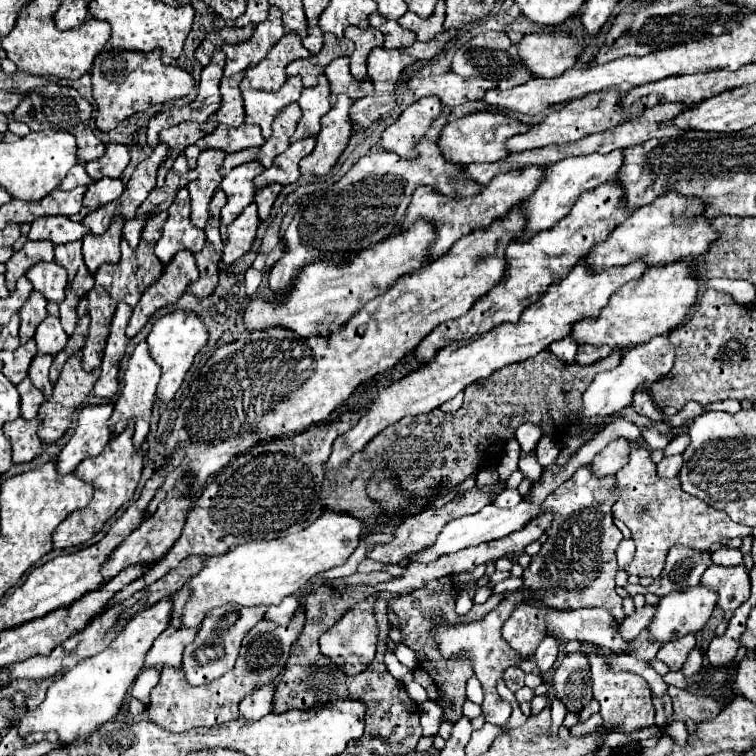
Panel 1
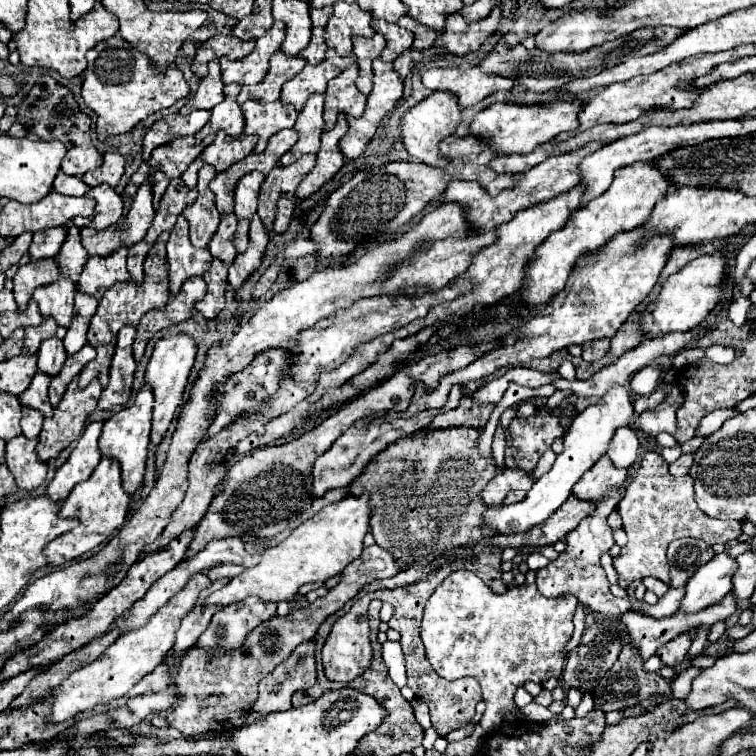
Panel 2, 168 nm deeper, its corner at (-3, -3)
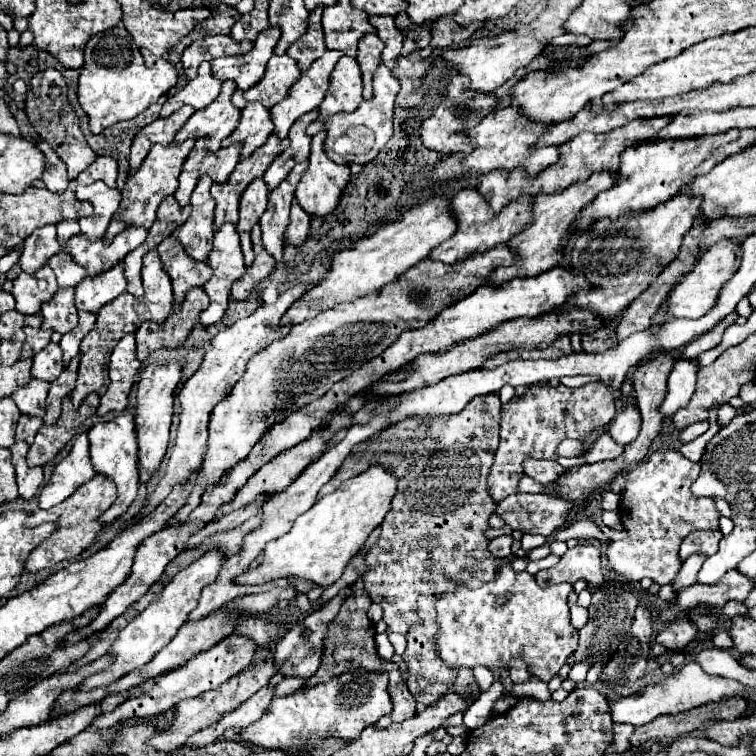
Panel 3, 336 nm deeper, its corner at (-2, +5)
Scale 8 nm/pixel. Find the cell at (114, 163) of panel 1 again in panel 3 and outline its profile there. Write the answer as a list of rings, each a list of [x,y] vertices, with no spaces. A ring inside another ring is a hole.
[[[99,156],[87,170],[77,176],[77,184],[93,184],[95,180],[103,180],[107,186],[115,186],[117,178],[117,162],[109,156]]]

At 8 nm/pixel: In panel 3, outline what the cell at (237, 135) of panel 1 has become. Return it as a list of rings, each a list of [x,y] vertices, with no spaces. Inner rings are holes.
[[[199,138],[195,142],[193,152],[183,164],[183,170],[179,176],[179,188],[175,192],[175,198],[179,200],[181,206],[189,202],[191,192],[203,174],[209,174],[215,182],[225,182],[229,172],[233,172],[239,162],[239,154],[241,154],[239,142],[219,148],[217,152],[211,152],[207,150],[207,140],[209,138]]]

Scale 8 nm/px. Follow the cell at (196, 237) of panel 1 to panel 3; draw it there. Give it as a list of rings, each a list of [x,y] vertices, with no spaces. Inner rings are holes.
[[[173,234],[167,236],[157,250],[163,260],[163,268],[173,282],[173,310],[179,310],[185,292],[193,286],[203,286],[211,278],[213,268],[207,262],[193,262],[193,258],[185,254],[185,248],[175,240]]]

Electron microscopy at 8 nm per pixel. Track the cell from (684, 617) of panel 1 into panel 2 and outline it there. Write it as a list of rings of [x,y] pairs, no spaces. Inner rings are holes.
[[[726,552],[716,554],[688,580],[686,596],[680,602],[680,610],[698,612],[712,606],[714,602],[720,602],[732,590],[732,576],[736,570],[736,558]]]

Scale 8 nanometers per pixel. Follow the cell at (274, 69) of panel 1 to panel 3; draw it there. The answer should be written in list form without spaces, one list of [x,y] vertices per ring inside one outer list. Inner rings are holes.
[[[273,56],[267,62],[265,76],[255,86],[251,86],[245,92],[235,90],[233,104],[237,108],[243,108],[247,102],[257,100],[263,106],[271,108],[271,106],[275,106],[279,100],[283,100],[287,96],[289,88],[299,78],[299,74],[301,74],[301,70],[293,62],[293,58],[289,58],[289,56]]]

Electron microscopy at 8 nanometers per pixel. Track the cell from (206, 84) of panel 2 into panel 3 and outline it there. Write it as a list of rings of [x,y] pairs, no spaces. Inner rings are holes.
[[[201,62],[199,66],[199,74],[195,80],[191,80],[183,90],[179,90],[177,94],[169,96],[167,102],[163,104],[161,108],[161,116],[169,116],[173,114],[175,110],[179,110],[181,106],[185,104],[191,104],[195,110],[201,110],[205,108],[207,104],[211,104],[217,96],[219,96],[219,90],[221,90],[221,80],[219,78],[213,78],[213,72],[211,72],[211,64],[209,62]]]

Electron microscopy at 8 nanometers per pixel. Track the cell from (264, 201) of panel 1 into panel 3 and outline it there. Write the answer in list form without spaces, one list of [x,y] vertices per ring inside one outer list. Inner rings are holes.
[[[293,202],[289,226],[285,230],[285,242],[299,246],[299,244],[303,244],[307,234],[309,234],[309,214],[297,202]]]

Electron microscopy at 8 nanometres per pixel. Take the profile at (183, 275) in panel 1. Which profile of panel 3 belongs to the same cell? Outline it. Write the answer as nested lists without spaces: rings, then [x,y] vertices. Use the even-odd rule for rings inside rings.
[[[193,288],[185,296],[179,312],[171,312],[165,322],[143,322],[143,326],[135,332],[137,338],[137,358],[145,360],[149,352],[163,348],[163,346],[179,346],[187,334],[191,332],[193,324],[199,320],[201,310],[205,310],[209,298],[203,288]]]

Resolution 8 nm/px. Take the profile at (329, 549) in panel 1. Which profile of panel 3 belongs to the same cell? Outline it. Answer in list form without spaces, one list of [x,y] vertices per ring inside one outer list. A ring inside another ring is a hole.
[[[371,466],[359,476],[345,480],[335,492],[319,498],[307,512],[303,512],[293,528],[267,544],[263,562],[255,570],[247,570],[235,578],[237,584],[265,584],[277,578],[305,578],[321,586],[331,586],[345,570],[349,560],[365,544],[367,536],[383,522],[395,496],[397,480],[383,466]]]

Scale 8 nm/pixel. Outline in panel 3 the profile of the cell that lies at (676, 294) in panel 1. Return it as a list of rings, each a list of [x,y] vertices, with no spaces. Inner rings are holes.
[[[721,240],[705,254],[699,256],[695,262],[695,268],[685,274],[685,278],[669,292],[669,302],[667,302],[667,314],[673,318],[701,318],[715,302],[721,286],[731,278],[733,272],[737,272],[737,266],[741,262],[741,246],[731,240]]]

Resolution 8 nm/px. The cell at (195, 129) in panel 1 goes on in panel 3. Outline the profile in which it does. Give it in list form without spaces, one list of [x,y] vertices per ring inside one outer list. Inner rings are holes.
[[[189,138],[183,144],[169,144],[169,146],[151,146],[147,158],[141,162],[141,166],[137,168],[135,174],[131,174],[121,190],[123,200],[121,200],[121,220],[125,224],[115,224],[111,226],[111,234],[119,232],[127,226],[145,226],[149,228],[155,222],[155,212],[157,206],[161,204],[161,200],[169,194],[173,194],[177,190],[177,178],[181,174],[181,166],[185,162],[185,158],[189,156],[189,152],[193,150],[195,140]]]

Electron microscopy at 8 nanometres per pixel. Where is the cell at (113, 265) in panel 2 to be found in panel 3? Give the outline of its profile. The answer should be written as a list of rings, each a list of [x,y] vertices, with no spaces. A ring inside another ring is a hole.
[[[123,262],[113,266],[113,270],[105,270],[105,274],[97,274],[95,278],[83,278],[75,286],[75,306],[79,310],[97,312],[101,306],[117,298],[121,292],[125,292],[125,274],[123,274]]]

